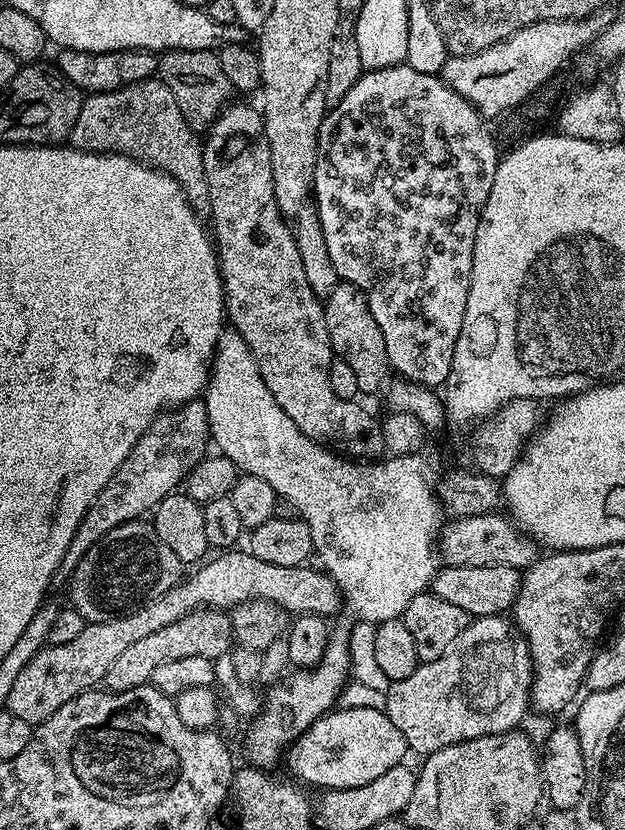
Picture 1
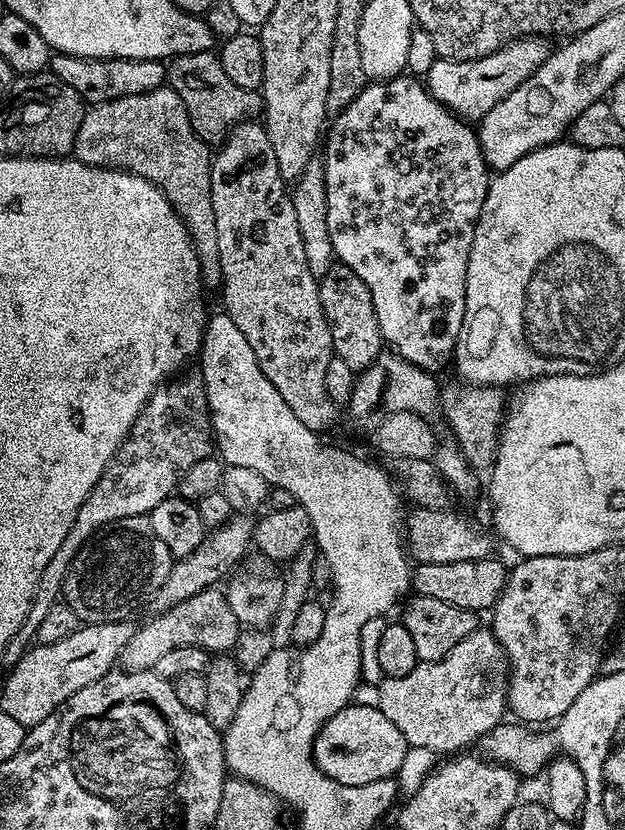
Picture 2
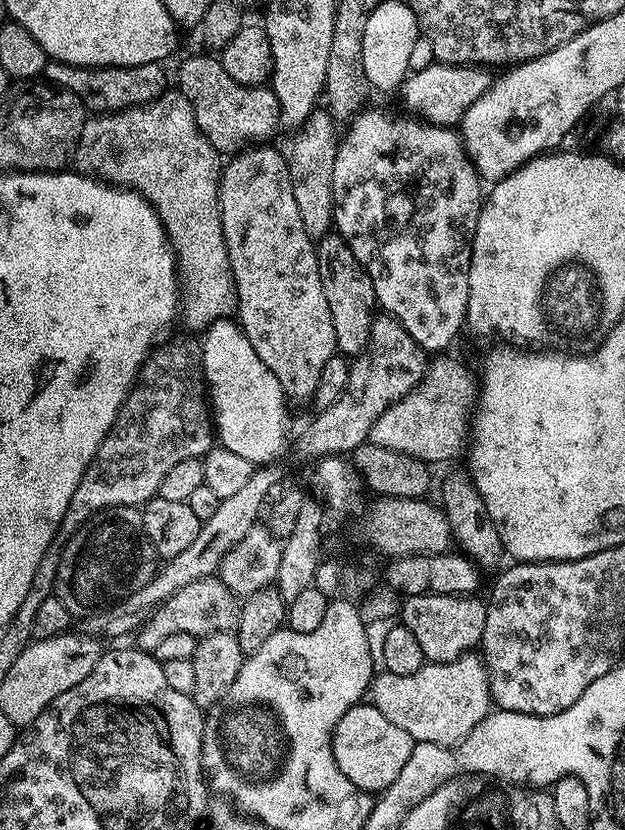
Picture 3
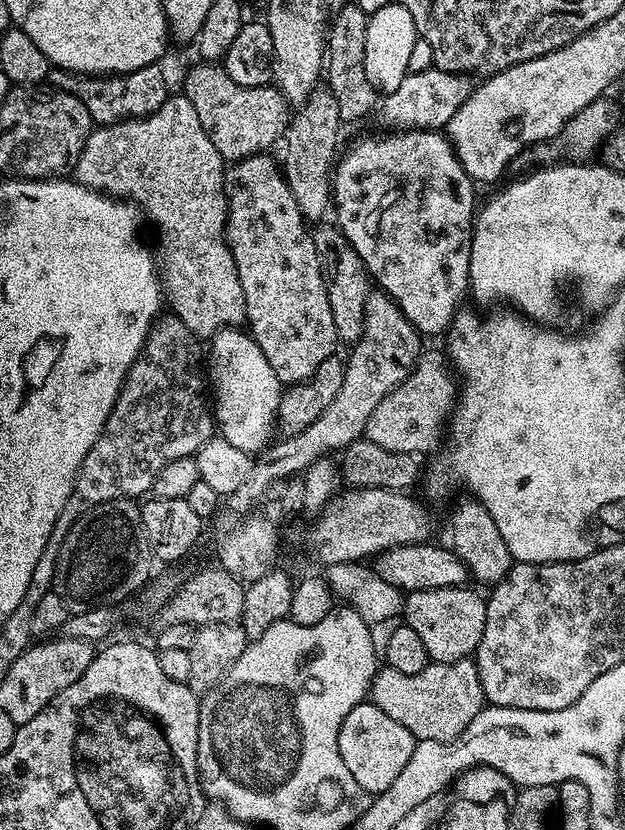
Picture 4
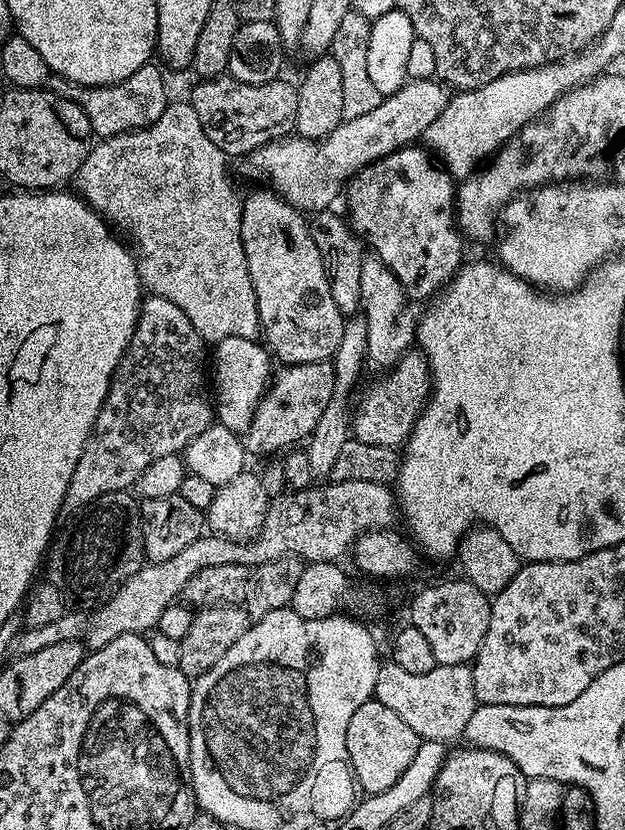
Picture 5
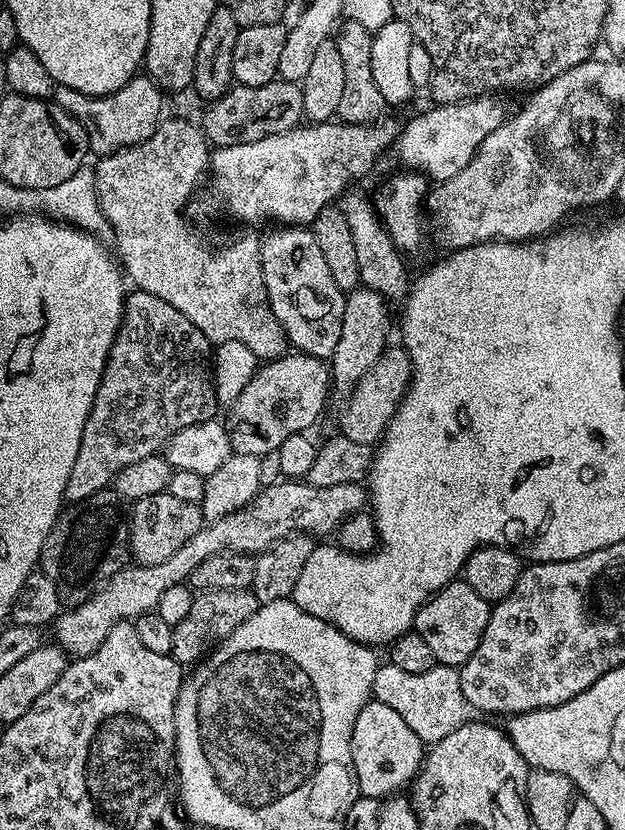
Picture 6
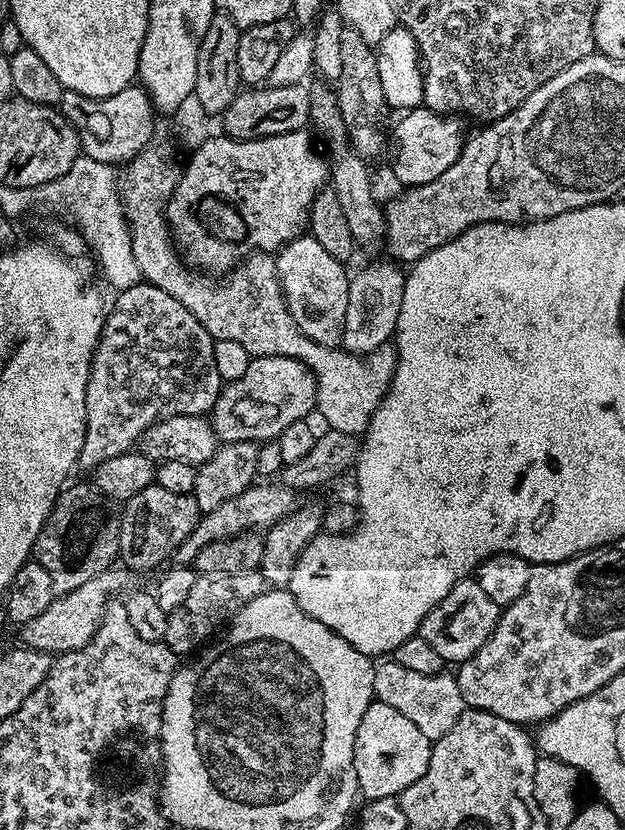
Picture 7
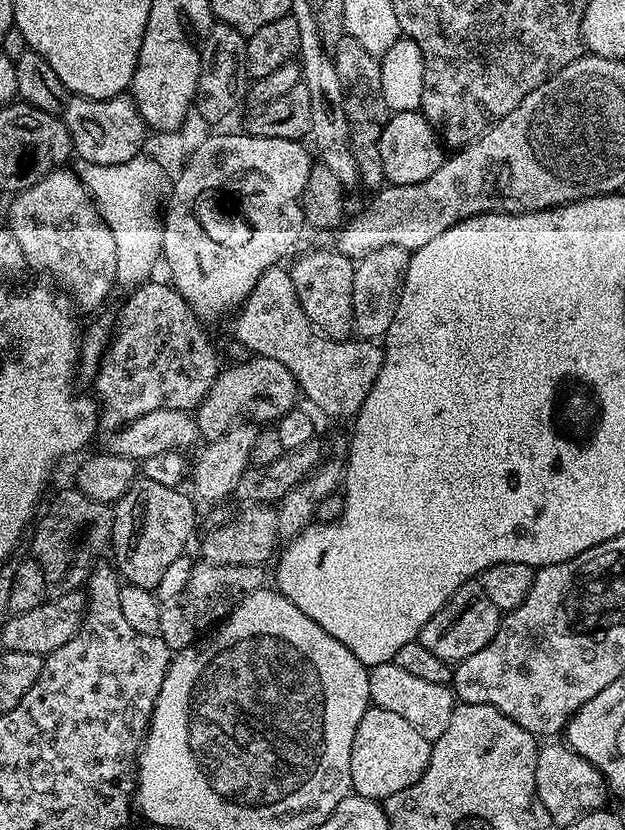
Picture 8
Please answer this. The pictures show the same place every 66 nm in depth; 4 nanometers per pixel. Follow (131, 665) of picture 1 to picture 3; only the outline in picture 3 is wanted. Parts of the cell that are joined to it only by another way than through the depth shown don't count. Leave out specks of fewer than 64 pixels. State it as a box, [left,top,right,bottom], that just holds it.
[139,576,241,650]

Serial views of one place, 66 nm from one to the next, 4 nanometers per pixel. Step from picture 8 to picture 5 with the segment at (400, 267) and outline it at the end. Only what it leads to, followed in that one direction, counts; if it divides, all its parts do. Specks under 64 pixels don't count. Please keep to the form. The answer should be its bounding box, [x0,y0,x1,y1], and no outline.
[306,316,368,480]

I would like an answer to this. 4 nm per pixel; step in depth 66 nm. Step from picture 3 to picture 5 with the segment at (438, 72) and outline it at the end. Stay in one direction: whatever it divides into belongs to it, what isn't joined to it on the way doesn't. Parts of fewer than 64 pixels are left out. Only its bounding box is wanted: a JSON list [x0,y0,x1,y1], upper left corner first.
[243,80,450,214]

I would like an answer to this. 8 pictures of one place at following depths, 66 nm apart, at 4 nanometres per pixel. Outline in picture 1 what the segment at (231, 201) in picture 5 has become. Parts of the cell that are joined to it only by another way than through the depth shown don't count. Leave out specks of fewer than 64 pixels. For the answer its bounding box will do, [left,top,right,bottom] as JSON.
[70,78,208,210]

